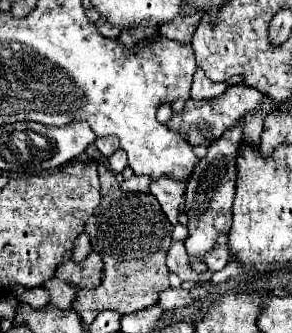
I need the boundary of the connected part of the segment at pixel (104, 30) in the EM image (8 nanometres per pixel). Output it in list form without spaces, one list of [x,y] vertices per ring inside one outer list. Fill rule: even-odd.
[[[99,18],[99,20],[97,20],[97,28],[99,28],[99,32],[101,32],[103,36],[107,36],[107,38],[117,38],[117,36],[121,34],[121,28],[115,26],[115,24],[111,24],[107,18]]]

